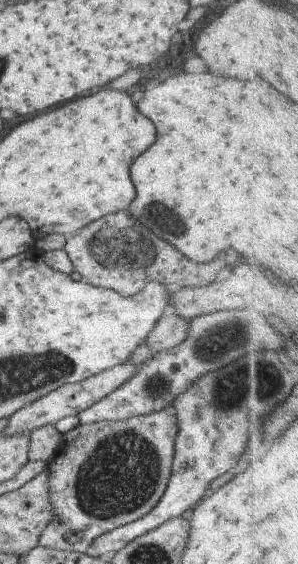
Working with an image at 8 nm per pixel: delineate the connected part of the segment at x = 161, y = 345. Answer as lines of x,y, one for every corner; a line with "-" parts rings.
166,311
156,321
156,327
148,333
148,339
144,339
142,344
150,348
154,354
170,349
185,338
186,325
185,319
180,319
177,315
172,315

